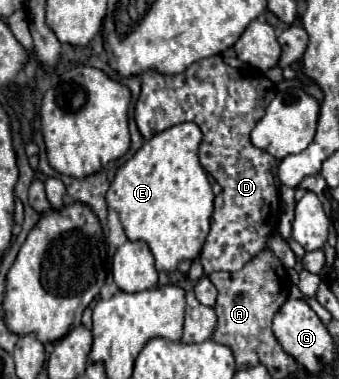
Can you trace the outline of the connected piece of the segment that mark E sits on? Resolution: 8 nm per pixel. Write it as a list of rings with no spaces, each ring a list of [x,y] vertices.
[[[179,123],[157,133],[119,167],[107,191],[107,205],[119,213],[127,239],[145,241],[163,273],[173,273],[181,261],[195,259],[207,237],[215,195],[197,157],[201,139],[195,123]]]

